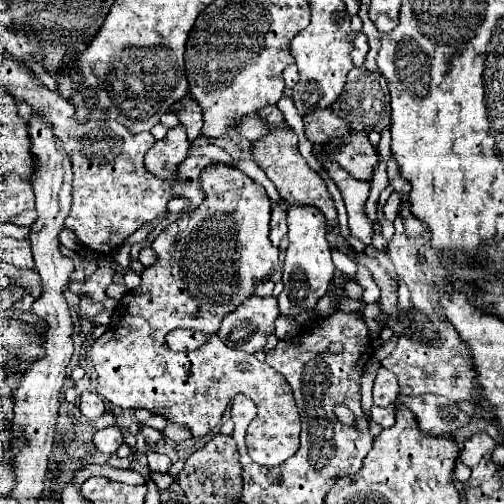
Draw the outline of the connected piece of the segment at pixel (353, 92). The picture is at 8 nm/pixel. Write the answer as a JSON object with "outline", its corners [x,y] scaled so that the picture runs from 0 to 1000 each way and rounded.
{"outline":[[[702,131],[694,139],[694,163],[687,167],[679,190],[663,202],[663,226],[687,242],[694,242],[710,262],[758,262],[774,254],[774,187],[770,187],[770,167],[758,147],[734,143],[726,135]]]}

